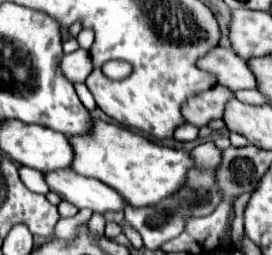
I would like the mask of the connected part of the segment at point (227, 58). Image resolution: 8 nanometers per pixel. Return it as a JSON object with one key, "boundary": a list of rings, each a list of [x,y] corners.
{"boundary":[[[214,46],[206,56],[196,60],[196,66],[214,74],[216,84],[226,86],[230,90],[256,88],[256,80],[246,62],[224,46]]]}

